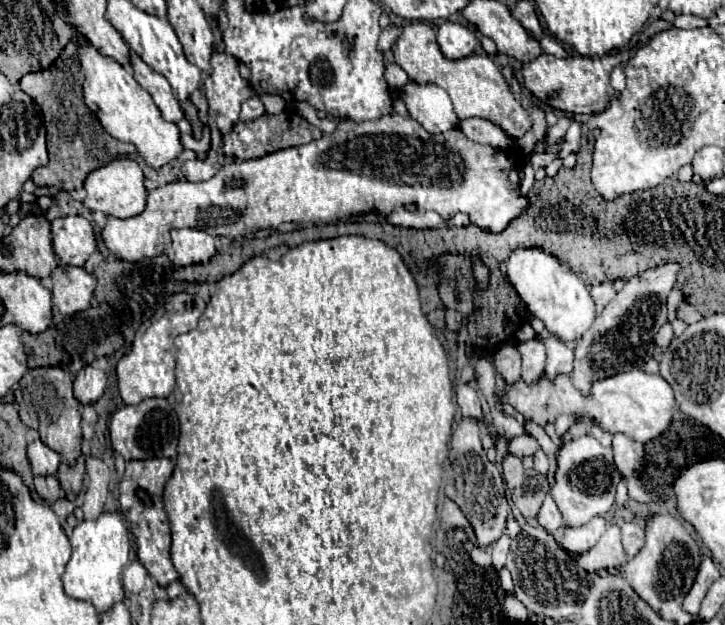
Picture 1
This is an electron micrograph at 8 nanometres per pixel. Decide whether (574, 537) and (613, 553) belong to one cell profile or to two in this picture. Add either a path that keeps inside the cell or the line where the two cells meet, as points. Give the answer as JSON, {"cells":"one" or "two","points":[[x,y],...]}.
{"cells":"two","points":[[581,555],[583,552],[590,550],[599,541],[599,538],[601,538],[609,526],[619,526],[619,530],[621,530]]}

